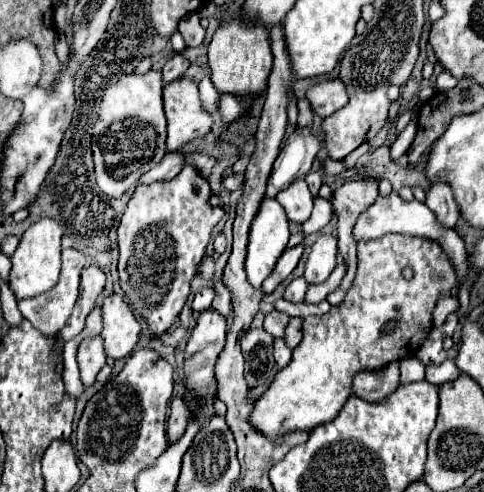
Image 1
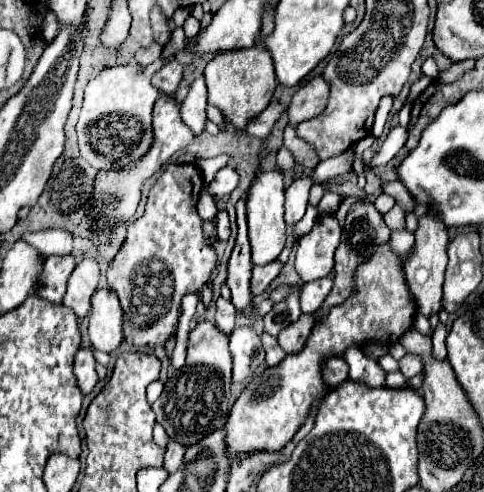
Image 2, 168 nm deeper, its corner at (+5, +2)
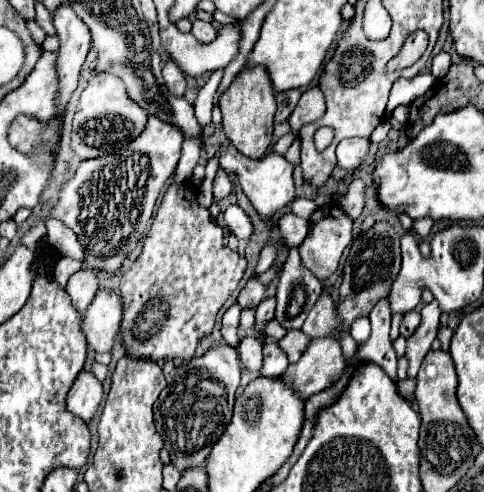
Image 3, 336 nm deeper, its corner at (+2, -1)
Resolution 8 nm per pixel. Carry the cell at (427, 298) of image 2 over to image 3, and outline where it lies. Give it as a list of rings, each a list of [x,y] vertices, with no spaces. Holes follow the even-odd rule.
[[[435,300],[425,304],[423,310],[421,310],[421,316],[423,316],[421,326],[413,332],[413,336],[407,338],[407,354],[405,356],[409,360],[409,378],[417,376],[417,370],[419,370],[419,366],[423,362],[423,356],[431,348],[431,342],[437,336],[439,316],[441,316],[439,304]]]

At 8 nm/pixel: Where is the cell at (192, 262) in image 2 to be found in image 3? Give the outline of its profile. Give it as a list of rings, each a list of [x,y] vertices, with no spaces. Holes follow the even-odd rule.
[[[189,182],[167,188],[139,258],[119,276],[125,304],[121,336],[131,358],[193,358],[197,342],[213,330],[219,308],[245,272],[245,258],[223,244],[223,228],[199,206],[197,194]]]

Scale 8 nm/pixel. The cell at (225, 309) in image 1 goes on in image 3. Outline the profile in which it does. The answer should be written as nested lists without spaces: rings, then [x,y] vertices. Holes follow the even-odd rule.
[[[233,304],[223,314],[223,320],[221,320],[221,334],[223,334],[223,340],[229,346],[237,346],[239,344],[239,312],[241,312],[241,308],[237,304]]]

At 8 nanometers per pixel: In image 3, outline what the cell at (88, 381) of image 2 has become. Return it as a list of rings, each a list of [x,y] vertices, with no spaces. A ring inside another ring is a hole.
[[[81,370],[69,390],[67,410],[71,414],[83,418],[85,422],[89,422],[93,418],[93,414],[97,412],[101,398],[103,398],[101,382],[93,376],[93,372]]]

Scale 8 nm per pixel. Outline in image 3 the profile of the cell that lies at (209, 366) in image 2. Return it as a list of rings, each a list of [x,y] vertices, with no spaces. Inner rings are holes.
[[[219,344],[207,350],[203,356],[191,358],[189,372],[175,374],[175,378],[159,394],[153,410],[155,426],[165,442],[165,448],[171,452],[171,462],[179,470],[205,462],[213,444],[225,432],[235,404],[239,372],[237,350],[229,344]]]

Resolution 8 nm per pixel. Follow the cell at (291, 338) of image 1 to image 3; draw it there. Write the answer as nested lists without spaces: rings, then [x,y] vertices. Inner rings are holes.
[[[289,330],[289,332],[279,340],[279,346],[281,346],[281,350],[285,350],[285,354],[289,356],[289,362],[295,364],[295,362],[303,356],[303,352],[305,352],[305,348],[307,348],[309,342],[311,342],[311,338],[307,338],[301,330]]]

